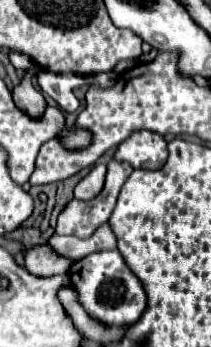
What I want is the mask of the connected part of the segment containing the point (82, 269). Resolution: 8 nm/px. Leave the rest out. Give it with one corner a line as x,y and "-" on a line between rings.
117,249
91,253
91,255
75,261
69,269
69,279
73,283
73,289
77,291
77,301
85,307
87,315
91,315
99,323
133,325
145,311
147,295
143,291
143,285
125,265
125,261

